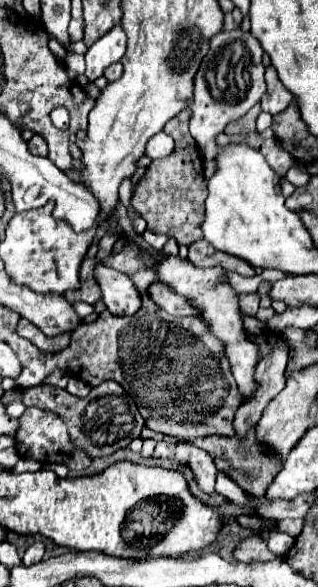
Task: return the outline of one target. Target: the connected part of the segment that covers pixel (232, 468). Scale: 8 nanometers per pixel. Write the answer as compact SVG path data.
M251 429L251 433L245 439L235 439L235 437L221 437L221 435L209 435L209 437L199 437L199 439L191 439L193 445L197 445L199 449L207 451L215 461L217 461L217 469L225 471L245 493L253 495L253 497L263 497L265 489L269 487L269 483L273 481L273 477L277 475L277 471L281 469L281 463L275 463L275 459L271 461L271 457L267 457L267 453L261 449L261 445L255 441L255 431Z

